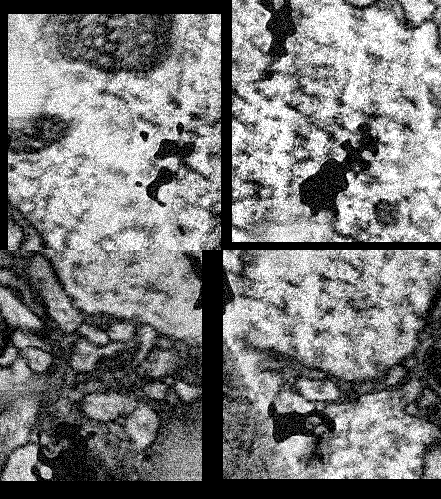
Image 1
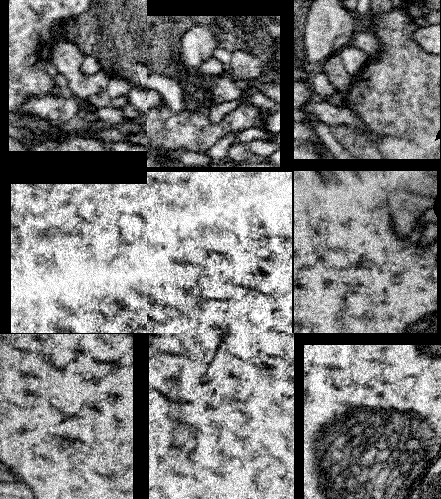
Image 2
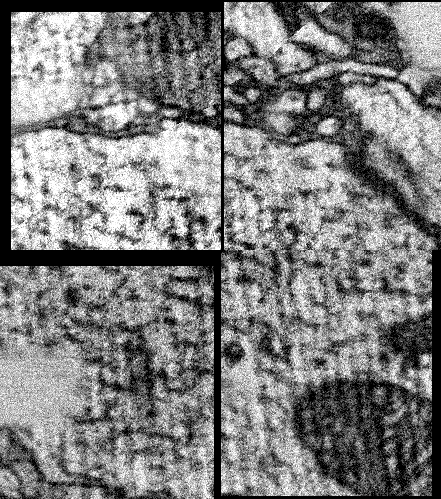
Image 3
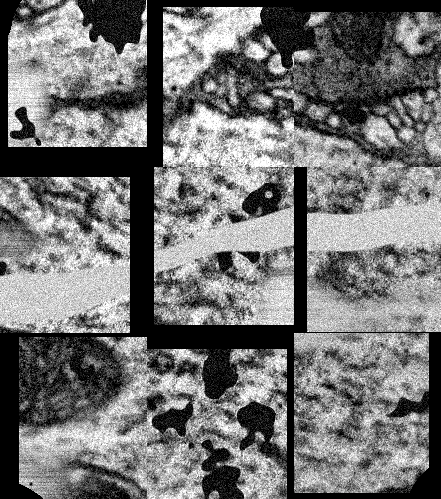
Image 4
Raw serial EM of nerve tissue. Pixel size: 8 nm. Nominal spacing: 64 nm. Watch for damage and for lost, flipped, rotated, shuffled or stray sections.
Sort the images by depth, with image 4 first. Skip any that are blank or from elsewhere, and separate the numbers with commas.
4, 3, 1, 2

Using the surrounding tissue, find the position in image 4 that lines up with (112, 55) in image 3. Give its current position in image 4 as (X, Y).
(414, 86)

